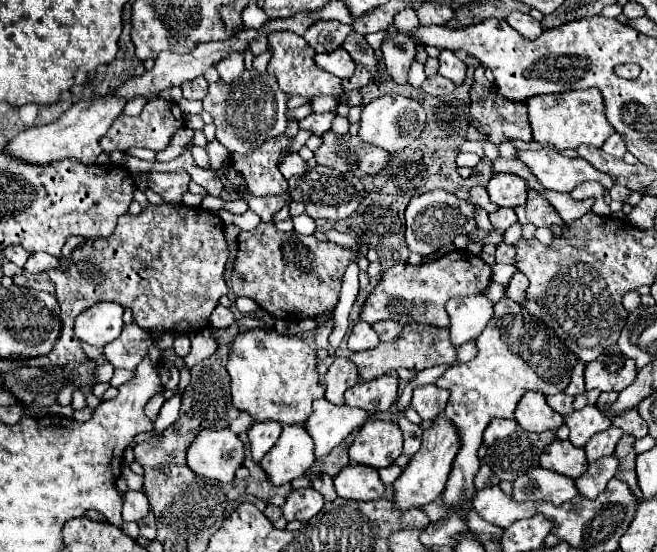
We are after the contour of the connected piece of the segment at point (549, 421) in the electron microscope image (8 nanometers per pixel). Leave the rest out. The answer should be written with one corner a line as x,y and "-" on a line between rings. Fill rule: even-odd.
527,391
517,403
515,421
527,431
541,433
557,429
563,423
563,417
547,405
545,395
541,395
539,391

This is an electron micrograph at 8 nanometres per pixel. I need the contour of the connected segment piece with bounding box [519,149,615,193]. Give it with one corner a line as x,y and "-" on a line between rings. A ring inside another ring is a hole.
553,149
519,151
519,159
531,167
533,175
541,181
543,187
559,193
571,193
579,183
585,181
597,181
605,187
605,191
615,185
613,177
597,171
589,161
579,157
569,159
555,153

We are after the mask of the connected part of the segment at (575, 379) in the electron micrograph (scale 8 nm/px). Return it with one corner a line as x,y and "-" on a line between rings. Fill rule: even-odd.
581,361
573,367
573,373
571,373
571,383
569,383
569,385
567,385
567,389
565,389
565,393
567,393
567,395
579,395
579,393
585,393
583,367
585,367
585,363
581,363

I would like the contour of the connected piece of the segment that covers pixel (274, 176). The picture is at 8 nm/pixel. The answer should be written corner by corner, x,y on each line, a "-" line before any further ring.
281,135
257,147
247,157
235,157
235,169
243,173
251,195
279,195
287,191
287,179
277,167
281,149
285,147
289,147
289,139

